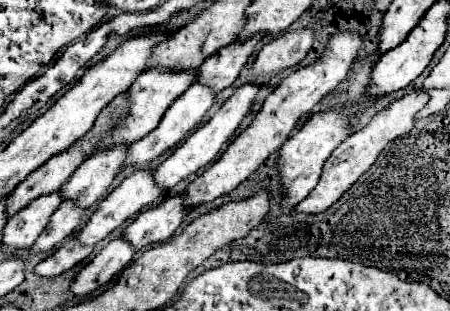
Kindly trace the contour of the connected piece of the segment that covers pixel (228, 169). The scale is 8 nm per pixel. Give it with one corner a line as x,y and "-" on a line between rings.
344,31
344,33
332,35
326,53
314,65
302,67
296,73
288,75
268,95
262,109
256,113
254,121
228,145
228,149
222,153
222,157
188,185
184,205
188,209
194,209
202,203
210,203
222,195
228,195
242,181
246,181
274,151
278,151
284,145
284,141
290,137
290,131
296,127
298,119
302,115
306,115
326,93
336,89
346,79
346,73
348,73
352,61
356,59
356,53
360,47
362,47
362,37
356,31

